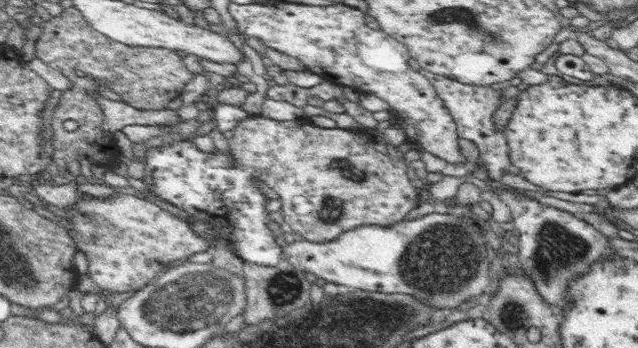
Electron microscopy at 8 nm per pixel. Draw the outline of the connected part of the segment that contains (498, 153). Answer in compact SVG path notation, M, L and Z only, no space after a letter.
M425 69L420 70L435 88L439 98L453 122L457 125L457 132L461 141L474 143L477 149L477 157L474 159L478 167L484 167L489 171L502 171L502 173L514 173L520 175L520 171L511 163L509 157L509 146L504 131L499 132L495 128L494 113L501 104L501 90L495 90L491 86L472 86L454 79L430 73Z

